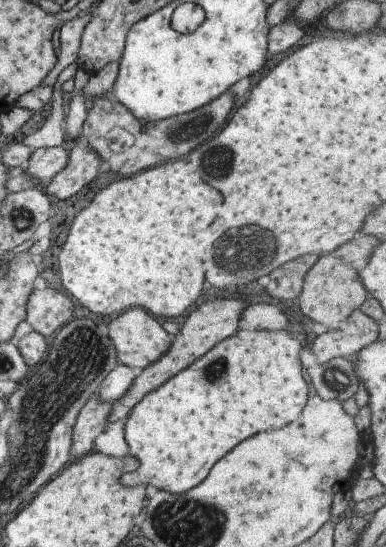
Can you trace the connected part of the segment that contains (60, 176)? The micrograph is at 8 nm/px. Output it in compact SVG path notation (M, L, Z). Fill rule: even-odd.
M79 136L76 144L65 142L67 163L43 186L53 201L66 200L84 188L96 175L99 158L85 146Z

